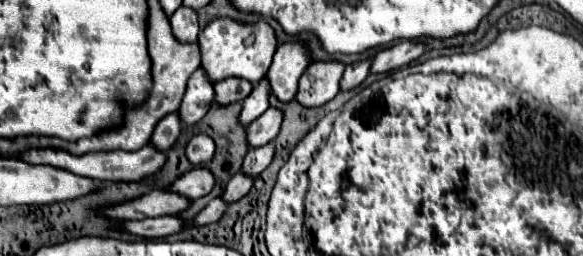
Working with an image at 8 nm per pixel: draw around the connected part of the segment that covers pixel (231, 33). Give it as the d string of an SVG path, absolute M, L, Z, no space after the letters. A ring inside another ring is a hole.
M217 18L199 34L199 44L201 66L209 72L209 78L213 82L237 76L257 84L257 80L261 80L261 76L267 74L273 62L273 52L277 50L277 34L265 20L245 24L233 18Z

